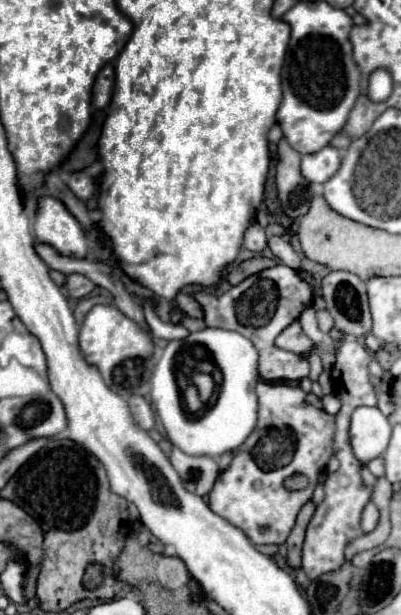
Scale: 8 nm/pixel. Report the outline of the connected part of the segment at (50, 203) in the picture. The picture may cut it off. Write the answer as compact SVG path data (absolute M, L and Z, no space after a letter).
M50 195L40 197L34 219L36 239L56 247L66 257L82 259L88 251L88 239L78 219L66 209L66 205Z

